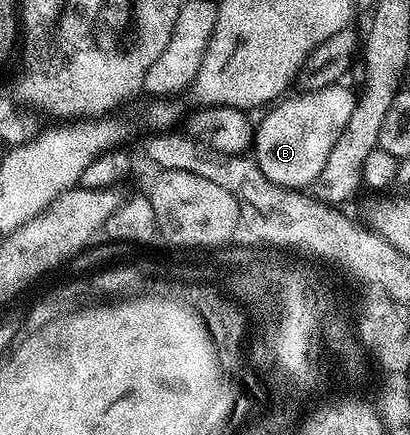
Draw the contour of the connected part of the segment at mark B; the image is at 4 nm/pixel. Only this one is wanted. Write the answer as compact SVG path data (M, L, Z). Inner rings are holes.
M338 83L328 89L304 92L303 97L290 96L266 112L270 113L261 125L259 121L253 134L251 153L267 180L280 189L294 191L312 186L319 171L323 171L323 163L327 163L327 155L331 155L331 147L335 147L335 139L349 128L355 93L343 86Z

